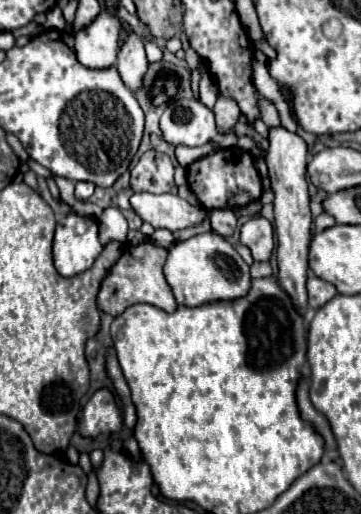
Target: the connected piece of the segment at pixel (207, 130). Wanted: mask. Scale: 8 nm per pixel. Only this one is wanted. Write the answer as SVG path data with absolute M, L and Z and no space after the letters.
M177 99L161 117L163 137L173 145L205 145L217 143L219 147L235 147L235 129L223 133L215 123L213 109L205 107L199 99Z

